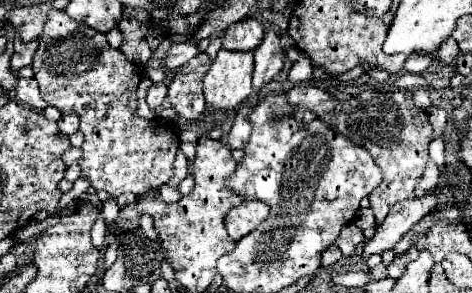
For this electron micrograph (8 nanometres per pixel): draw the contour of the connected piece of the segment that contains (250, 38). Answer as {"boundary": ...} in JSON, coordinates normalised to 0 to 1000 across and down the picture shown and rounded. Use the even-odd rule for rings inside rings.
{"boundary":[[[525,58],[517,72],[504,72],[504,78],[487,85],[487,99],[479,99],[470,160],[483,167],[483,174],[542,167],[547,147],[555,140],[555,113],[559,113],[559,85],[551,72]]]}

